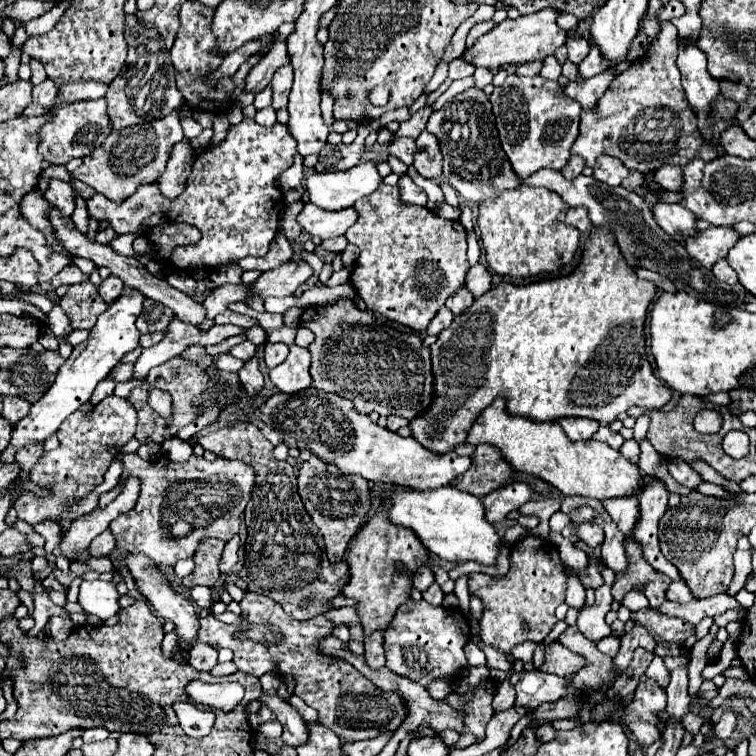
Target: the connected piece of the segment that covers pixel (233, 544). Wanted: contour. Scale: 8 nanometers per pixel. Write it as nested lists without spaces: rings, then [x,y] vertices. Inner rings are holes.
[[[236,535],[236,537],[232,537],[232,539],[226,543],[226,547],[224,547],[222,559],[220,559],[220,563],[218,563],[220,573],[230,573],[230,571],[232,571],[232,567],[234,567],[236,561],[238,561],[238,547],[240,547],[240,539],[238,539],[238,535]]]

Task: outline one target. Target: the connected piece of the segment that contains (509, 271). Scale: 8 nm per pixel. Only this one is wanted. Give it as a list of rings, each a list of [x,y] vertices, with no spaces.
[[[516,187],[500,197],[482,201],[478,213],[480,239],[486,249],[488,265],[504,277],[544,277],[556,273],[574,259],[580,243],[580,231],[564,223],[566,205],[556,193],[544,187]]]

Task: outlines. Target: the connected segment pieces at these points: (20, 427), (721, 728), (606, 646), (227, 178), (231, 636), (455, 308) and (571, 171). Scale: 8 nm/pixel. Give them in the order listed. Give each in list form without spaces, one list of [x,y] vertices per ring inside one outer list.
[[[124,289],[122,291],[122,295],[98,317],[98,323],[90,331],[88,339],[84,343],[80,343],[78,347],[74,347],[70,359],[66,359],[64,365],[60,367],[52,387],[44,393],[44,397],[40,401],[36,401],[32,405],[28,417],[24,417],[14,427],[10,445],[22,449],[24,445],[46,441],[50,435],[54,435],[58,431],[60,423],[70,413],[78,411],[90,399],[90,395],[94,393],[98,381],[106,379],[108,373],[112,371],[112,367],[116,367],[126,353],[130,353],[130,351],[134,351],[138,347],[140,331],[136,329],[134,323],[136,323],[138,315],[142,313],[144,301],[146,301],[146,297],[136,289]]]
[[[724,711],[722,717],[720,717],[720,721],[718,721],[716,727],[714,727],[716,737],[724,741],[724,739],[728,739],[728,737],[732,735],[734,729],[736,729],[736,713],[732,713],[732,711]]]
[[[610,635],[610,637],[600,639],[596,645],[598,645],[598,649],[600,649],[602,653],[606,653],[606,655],[610,655],[610,657],[616,657],[618,647],[620,647],[620,639],[614,637],[614,635]]]
[[[244,117],[242,123],[230,127],[228,137],[206,151],[202,151],[192,167],[188,185],[180,197],[174,201],[166,199],[158,183],[142,185],[132,197],[122,203],[108,201],[104,195],[94,195],[86,201],[88,215],[94,219],[108,219],[116,233],[138,231],[142,221],[158,211],[164,211],[170,221],[188,221],[200,229],[202,239],[196,245],[178,247],[170,261],[176,269],[186,269],[188,265],[218,267],[234,263],[248,255],[262,257],[276,231],[280,211],[284,207],[284,193],[276,187],[276,179],[286,171],[296,153],[296,139],[290,135],[286,125],[262,127],[254,119]]]
[[[246,593],[244,599],[240,601],[242,607],[242,621],[240,625],[224,625],[218,619],[214,619],[214,615],[210,613],[208,617],[200,619],[200,641],[204,643],[218,643],[220,647],[228,647],[234,651],[234,663],[240,671],[250,673],[254,677],[262,677],[264,673],[272,673],[278,677],[292,677],[296,687],[294,687],[294,695],[302,697],[310,707],[314,707],[318,711],[318,719],[324,727],[332,729],[342,743],[352,743],[352,741],[362,741],[362,739],[374,739],[382,733],[394,733],[406,717],[406,705],[400,697],[400,693],[384,693],[382,689],[378,689],[376,685],[372,685],[370,679],[366,679],[362,673],[358,673],[350,663],[340,661],[340,659],[332,659],[324,653],[320,653],[320,649],[316,649],[316,641],[320,641],[320,637],[328,637],[332,635],[334,623],[330,619],[326,619],[324,615],[316,615],[310,621],[294,621],[292,617],[288,617],[284,613],[284,609],[268,599],[266,595],[260,593]]]
[[[466,285],[462,287],[462,289],[458,289],[454,295],[450,295],[448,297],[448,301],[446,301],[446,307],[454,313],[454,315],[460,315],[466,307],[470,307],[472,305],[472,301],[474,301],[474,297],[472,297],[472,293],[466,289]]]
[[[572,155],[570,161],[568,161],[568,163],[564,165],[564,169],[562,169],[562,175],[564,175],[566,179],[574,179],[574,177],[578,177],[578,175],[582,173],[582,169],[584,169],[584,159],[578,157],[578,155]]]

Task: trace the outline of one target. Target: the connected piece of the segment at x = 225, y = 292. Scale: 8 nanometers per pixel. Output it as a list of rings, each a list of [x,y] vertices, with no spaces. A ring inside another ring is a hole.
[[[220,285],[216,287],[216,291],[206,299],[204,303],[204,311],[208,313],[208,317],[198,325],[200,331],[208,331],[214,325],[214,317],[222,311],[226,311],[226,307],[234,301],[244,301],[246,299],[246,285]]]

